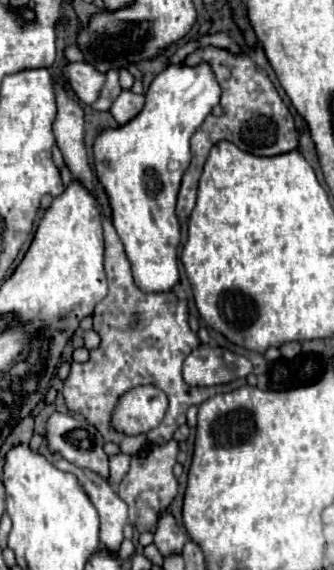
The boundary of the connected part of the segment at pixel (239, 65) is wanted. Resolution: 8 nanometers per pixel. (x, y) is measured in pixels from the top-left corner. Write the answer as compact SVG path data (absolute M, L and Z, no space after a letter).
M208 46L208 48L196 48L192 54L186 56L184 64L186 66L210 64L212 70L214 70L214 64L226 66L226 68L230 68L230 76L226 80L218 80L218 84L222 88L220 106L222 106L224 114L222 116L208 116L190 140L192 162L190 162L188 170L184 172L180 194L178 194L178 206L176 206L176 214L180 220L186 220L196 204L198 180L200 180L202 166L208 158L212 144L216 144L220 140L228 140L228 142L234 142L240 150L256 154L256 156L276 156L282 152L290 152L298 146L298 136L296 136L296 128L294 128L294 120L292 120L290 110L286 108L286 104L278 96L270 78L266 74L262 74L258 70L258 66L248 56L234 54L228 48Z

